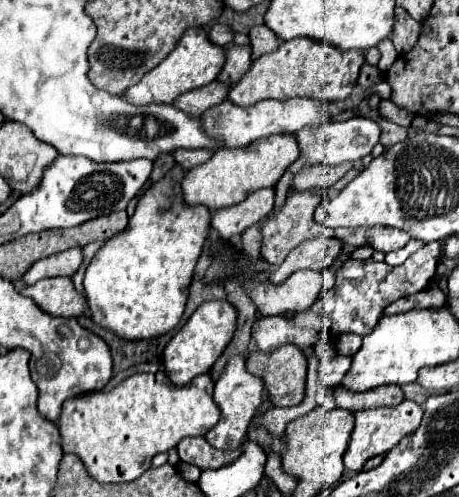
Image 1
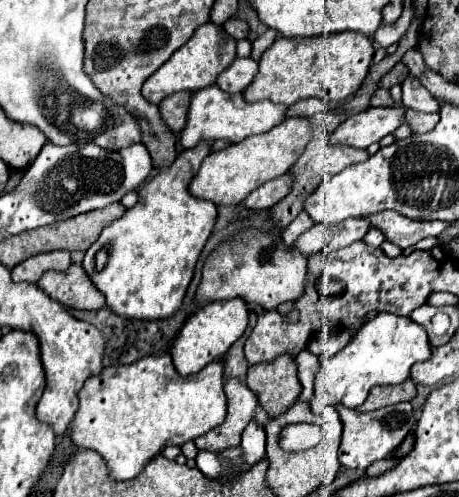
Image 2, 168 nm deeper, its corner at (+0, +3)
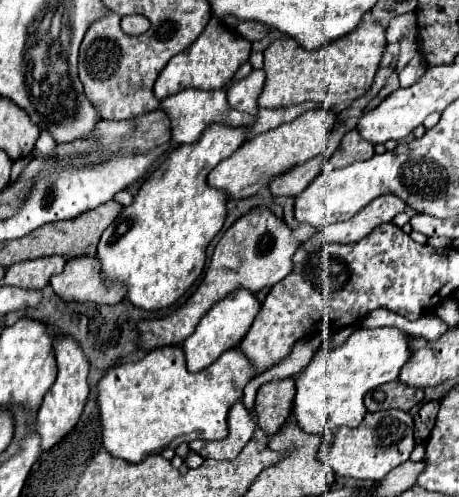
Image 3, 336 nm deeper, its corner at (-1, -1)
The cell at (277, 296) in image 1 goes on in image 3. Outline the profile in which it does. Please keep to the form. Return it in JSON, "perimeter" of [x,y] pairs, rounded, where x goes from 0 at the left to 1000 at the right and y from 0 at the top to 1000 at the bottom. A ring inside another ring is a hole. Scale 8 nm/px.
{"perimeter":[[[562,419],[514,443],[479,479],[458,519],[458,535],[436,567],[431,584],[410,600],[401,616],[392,616],[379,632],[349,640],[349,644],[309,644],[301,652],[305,664],[305,696],[314,704],[392,692],[401,688],[423,660],[431,656],[436,640],[484,600],[505,592],[510,584],[536,579],[549,592],[562,592],[571,579],[593,579],[610,563],[619,563],[632,547],[641,547],[641,507],[649,503],[649,483],[641,483],[636,463],[601,439],[593,427]]]}

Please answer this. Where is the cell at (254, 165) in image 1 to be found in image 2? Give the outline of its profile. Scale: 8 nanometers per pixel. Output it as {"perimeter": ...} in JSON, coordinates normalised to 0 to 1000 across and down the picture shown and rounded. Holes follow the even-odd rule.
{"perimeter":[[[643,233],[643,237],[617,241],[612,249],[603,249],[603,258],[590,258],[586,266],[542,274],[542,278],[525,282],[521,290],[495,294],[490,302],[460,306],[442,322],[434,346],[425,350],[425,358],[412,374],[416,390],[429,398],[460,402],[473,414],[521,410],[542,394],[542,386],[551,386],[582,362],[595,362],[595,358],[612,354],[617,346],[625,346],[647,326],[647,318],[660,310],[678,274],[682,274],[678,241]]]}

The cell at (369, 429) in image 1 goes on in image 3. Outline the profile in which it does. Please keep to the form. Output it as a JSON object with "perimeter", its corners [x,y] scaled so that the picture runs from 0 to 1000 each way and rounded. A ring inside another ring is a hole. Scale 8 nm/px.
{"perimeter":[[[832,825],[797,833],[780,861],[736,861],[728,893],[715,909],[697,909],[697,926],[710,930],[736,958],[780,966],[832,966],[854,942],[893,922],[902,905],[902,849],[880,825]]]}

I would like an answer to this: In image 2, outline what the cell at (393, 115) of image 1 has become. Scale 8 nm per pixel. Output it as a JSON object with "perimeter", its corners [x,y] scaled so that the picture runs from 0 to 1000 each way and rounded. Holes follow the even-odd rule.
{"perimeter":[[[887,221],[882,245],[895,254],[895,262],[904,270],[922,270],[922,266],[935,266],[948,258],[948,249],[956,245],[956,229],[922,229],[908,221]]]}

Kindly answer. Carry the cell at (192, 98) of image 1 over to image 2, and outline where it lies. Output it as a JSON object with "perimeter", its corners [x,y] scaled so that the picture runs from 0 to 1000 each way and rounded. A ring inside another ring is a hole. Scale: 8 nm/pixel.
{"perimeter":[[[381,185],[381,189],[364,193],[359,201],[351,201],[351,209],[346,209],[351,241],[364,249],[364,258],[377,270],[390,270],[403,258],[412,201],[416,201],[416,185]]]}

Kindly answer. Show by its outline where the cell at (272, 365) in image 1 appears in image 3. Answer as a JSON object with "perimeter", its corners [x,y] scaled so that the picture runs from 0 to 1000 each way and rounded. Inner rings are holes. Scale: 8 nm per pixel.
{"perimeter":[[[641,761],[593,765],[562,781],[558,849],[593,877],[627,845],[641,813]]]}

